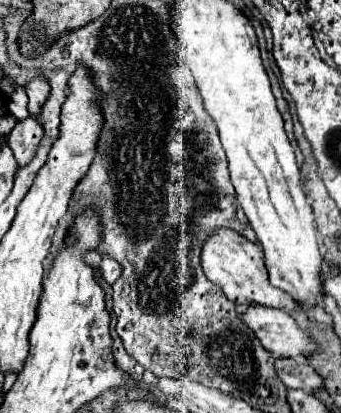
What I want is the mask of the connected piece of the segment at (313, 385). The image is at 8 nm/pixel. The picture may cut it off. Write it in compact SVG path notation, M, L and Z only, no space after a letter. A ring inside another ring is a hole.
M294 358L276 360L276 372L286 384L286 388L300 388L308 392L324 388L324 382L316 374L316 370L308 364L298 364Z

